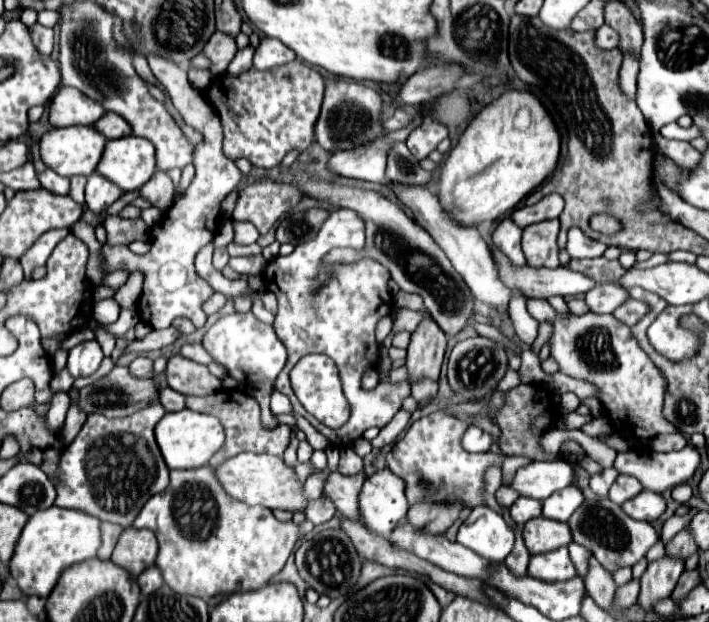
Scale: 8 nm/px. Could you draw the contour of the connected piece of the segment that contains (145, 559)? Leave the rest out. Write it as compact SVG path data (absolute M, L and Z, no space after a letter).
M133 526L125 528L111 560L117 566L129 570L129 574L139 576L145 568L155 564L157 558L157 538L151 530L137 530Z

